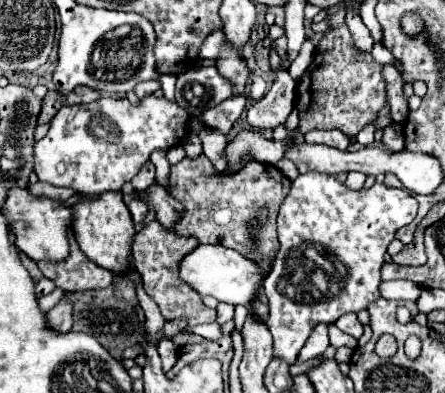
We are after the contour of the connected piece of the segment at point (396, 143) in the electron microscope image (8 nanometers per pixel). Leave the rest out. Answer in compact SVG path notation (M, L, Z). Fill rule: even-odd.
M391 125L383 130L382 143L390 147L390 151L402 151L404 149L404 134L396 132Z

